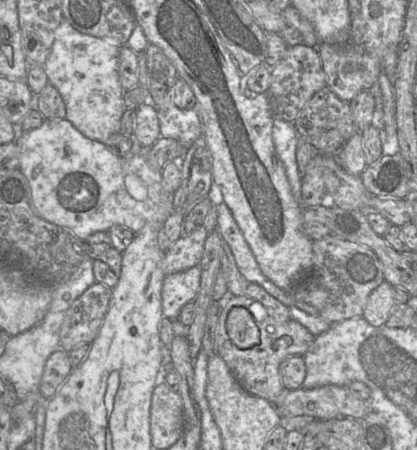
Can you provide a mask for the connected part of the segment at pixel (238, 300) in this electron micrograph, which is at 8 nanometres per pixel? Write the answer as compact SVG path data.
M227 295L227 297L225 298L224 301L217 301L217 302L222 302L222 305L221 305L221 309L220 309L220 312L219 312L218 324L217 324L217 328L216 328L216 332L215 332L215 352L224 360L224 362L226 363L228 368L230 369L230 371L233 374L233 376L235 377L235 379L239 382L239 384L242 386L242 388L246 392L248 392L249 394L251 394L253 396L258 396L260 398L264 398L265 400L267 400L268 402L273 404L273 402L281 395L281 393L285 389L284 386L281 383L281 380L280 380L280 373L279 373L279 365L280 365L280 363L285 358L288 358L290 356L304 356L304 354L307 352L307 350L309 349L310 345L314 341L315 336L306 327L304 327L303 325L298 323L293 318L290 319L290 320L287 320L287 321L278 321L272 315L267 314L266 318L262 322L256 322L257 327L259 328L259 331L260 331L260 342L259 342L259 344L253 346L252 348L248 348L248 349L240 349L240 348L238 348L235 344L233 344L233 342L230 340L230 338L228 336L227 330L226 330L227 315L230 312L230 310L232 308L234 308L234 307L244 307L244 308L249 310L249 308L251 307L251 305L255 301L256 300L254 300L251 297L248 297L248 296L234 296L234 295Z

